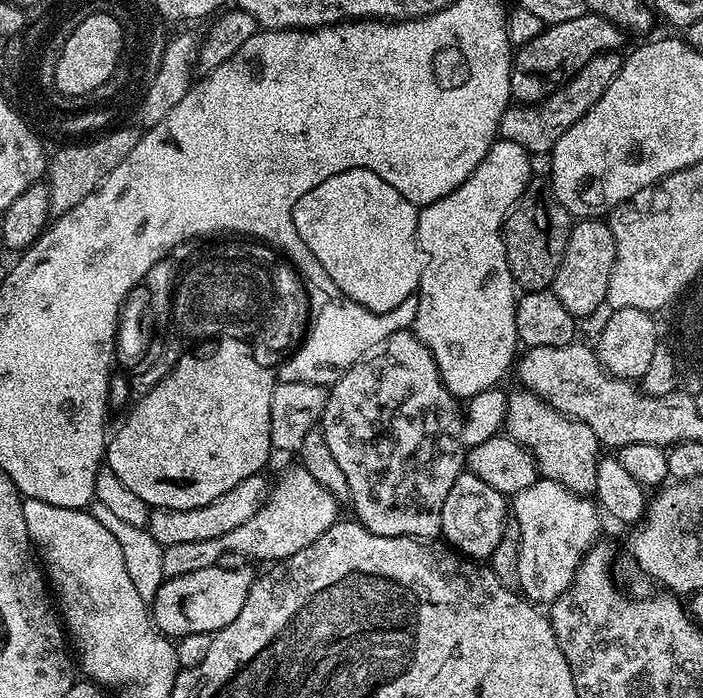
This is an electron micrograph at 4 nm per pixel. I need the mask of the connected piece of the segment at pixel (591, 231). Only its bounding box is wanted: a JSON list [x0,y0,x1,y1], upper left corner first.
[550,218,615,318]

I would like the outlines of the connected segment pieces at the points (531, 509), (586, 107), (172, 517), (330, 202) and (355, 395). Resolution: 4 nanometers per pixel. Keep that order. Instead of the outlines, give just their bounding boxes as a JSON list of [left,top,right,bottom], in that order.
[[510,478,602,606],[498,51,622,154],[148,475,269,548],[296,168,425,310],[322,330,466,541]]

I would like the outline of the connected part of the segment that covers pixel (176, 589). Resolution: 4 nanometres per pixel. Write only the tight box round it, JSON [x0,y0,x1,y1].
[150,566,254,638]

